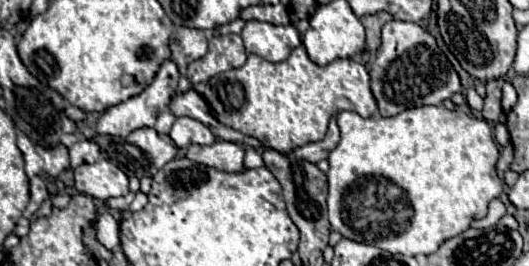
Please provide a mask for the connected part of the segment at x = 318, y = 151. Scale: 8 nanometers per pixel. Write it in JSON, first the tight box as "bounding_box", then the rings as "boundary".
{"bounding_box":[285,117,339,163],"boundary":[[[333,117],[327,135],[325,135],[321,141],[307,143],[307,145],[303,145],[303,147],[295,147],[293,151],[289,151],[289,153],[285,153],[285,155],[287,155],[287,157],[305,159],[305,161],[309,161],[309,163],[317,163],[317,161],[321,161],[321,159],[327,159],[329,151],[337,145],[337,141],[339,141],[339,129],[337,129],[337,121],[335,121],[335,117]]]}

